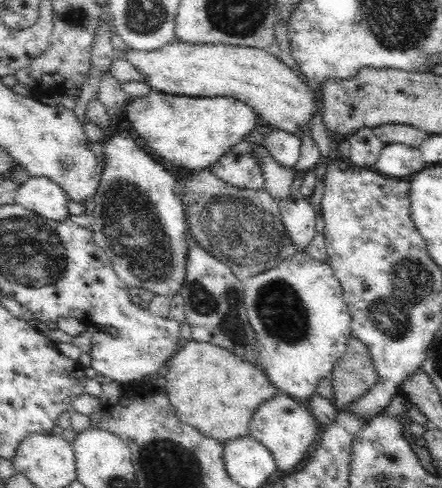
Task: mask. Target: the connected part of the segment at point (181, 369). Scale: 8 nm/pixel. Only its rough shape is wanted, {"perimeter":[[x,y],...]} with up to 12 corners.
{"perimeter":[[207,342],[170,359],[183,424],[223,444],[280,394],[262,369]]}

